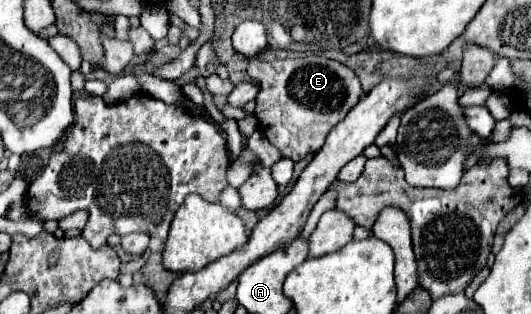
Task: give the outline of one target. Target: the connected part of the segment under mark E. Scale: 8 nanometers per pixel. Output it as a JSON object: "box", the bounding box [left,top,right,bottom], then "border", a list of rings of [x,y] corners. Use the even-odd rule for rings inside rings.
{"box":[247,55,363,161],"border":[[[317,55],[275,61],[253,59],[247,73],[259,83],[255,117],[259,119],[261,133],[291,161],[301,161],[307,153],[317,153],[327,133],[345,119],[363,95],[359,77],[347,65]]]}

